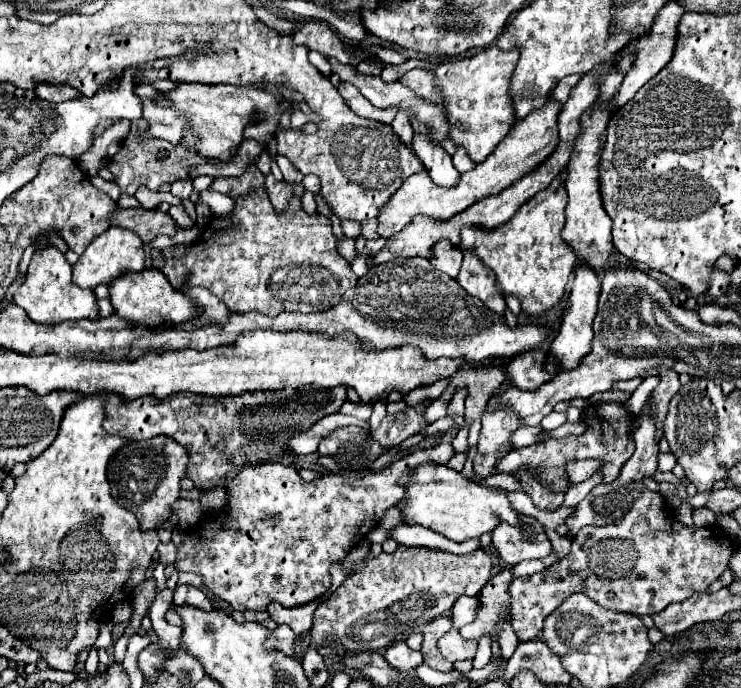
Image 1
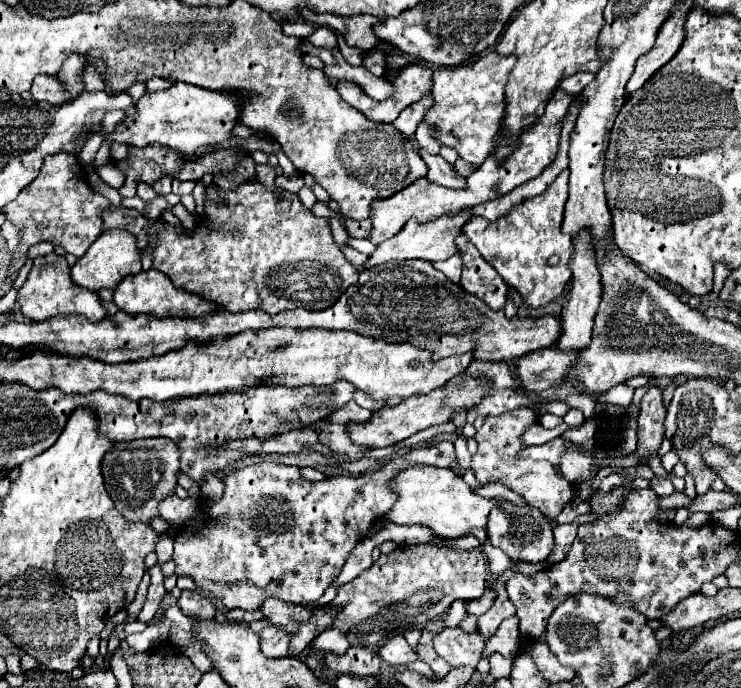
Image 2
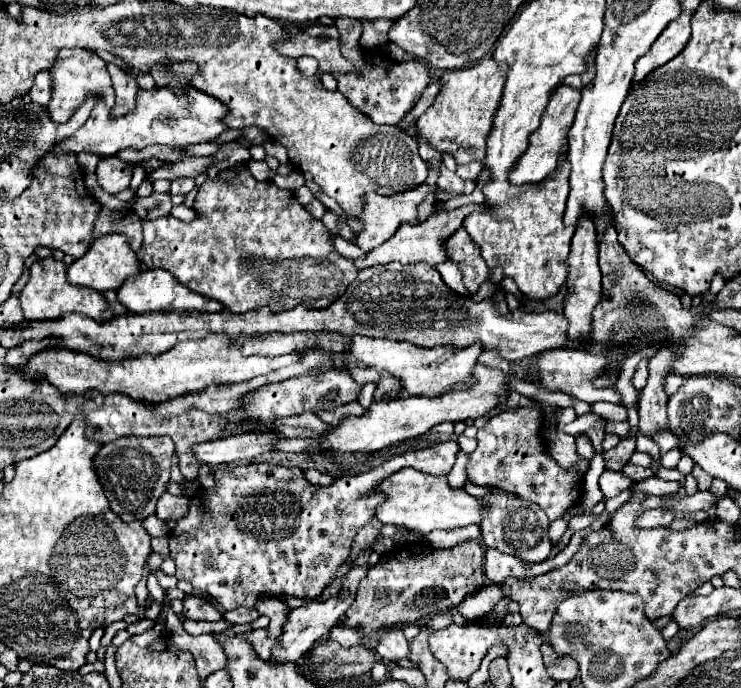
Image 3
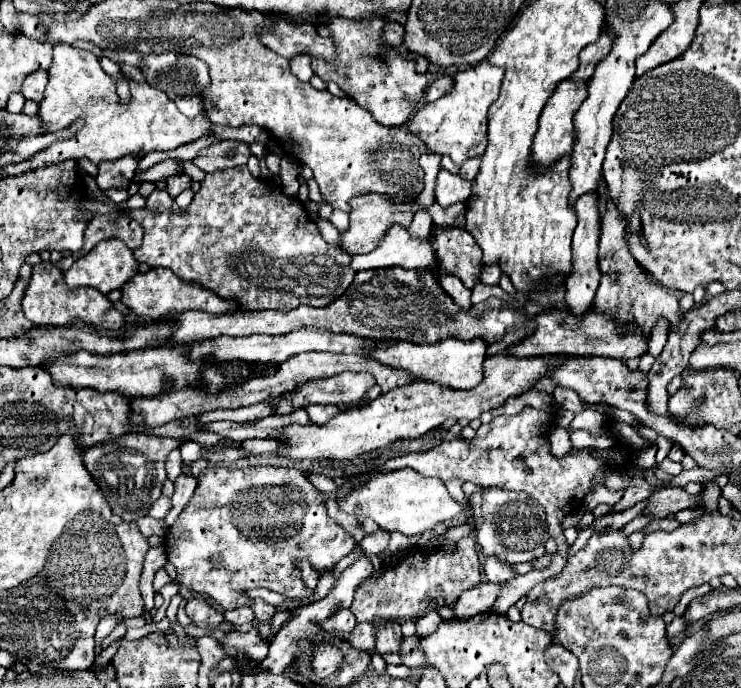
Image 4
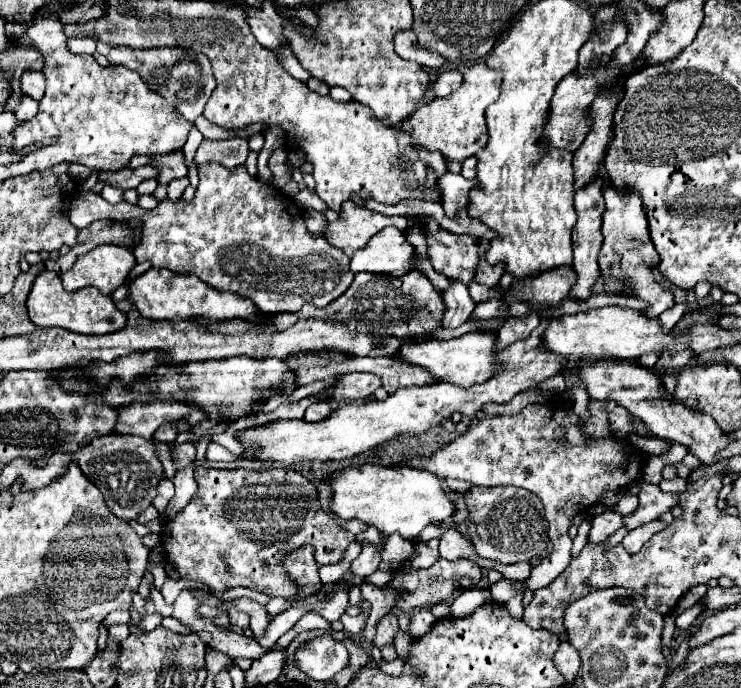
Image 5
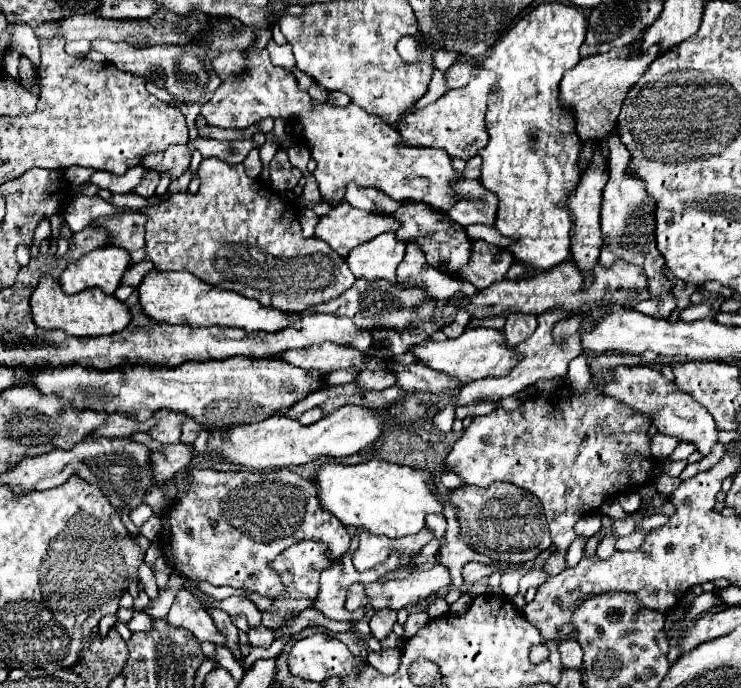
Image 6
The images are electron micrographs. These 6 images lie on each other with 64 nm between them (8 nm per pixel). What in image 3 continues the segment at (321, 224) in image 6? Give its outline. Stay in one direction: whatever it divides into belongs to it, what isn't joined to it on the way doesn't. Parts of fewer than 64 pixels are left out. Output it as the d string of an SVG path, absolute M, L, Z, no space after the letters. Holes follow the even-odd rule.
M426 184L408 190L408 192L400 192L400 194L392 194L392 196L380 196L376 192L368 192L368 196L364 196L364 212L360 216L356 216L356 220L362 224L362 230L358 234L354 234L354 244L364 250L364 252L372 252L374 248L378 248L382 242L386 242L396 228L404 222L404 224L416 224L416 214L418 214L418 204L426 198L426 194L436 192L432 188L428 188Z

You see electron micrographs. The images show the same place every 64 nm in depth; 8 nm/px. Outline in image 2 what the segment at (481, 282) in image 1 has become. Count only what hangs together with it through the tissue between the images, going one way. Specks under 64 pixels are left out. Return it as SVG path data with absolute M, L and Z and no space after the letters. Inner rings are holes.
M464 232L456 236L456 248L462 256L462 288L484 300L492 310L504 308L508 286L486 260L480 260L480 252L468 244Z

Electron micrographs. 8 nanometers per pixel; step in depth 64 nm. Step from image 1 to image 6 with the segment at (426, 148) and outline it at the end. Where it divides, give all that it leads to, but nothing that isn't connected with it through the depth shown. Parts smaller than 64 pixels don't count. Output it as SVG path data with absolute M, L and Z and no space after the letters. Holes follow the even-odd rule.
M460 180L454 182L456 192L460 194L462 200L452 206L448 216L458 222L460 226L470 226L470 224L486 224L494 226L496 222L496 196L488 192L480 180ZM478 196L484 198L484 202L478 200Z

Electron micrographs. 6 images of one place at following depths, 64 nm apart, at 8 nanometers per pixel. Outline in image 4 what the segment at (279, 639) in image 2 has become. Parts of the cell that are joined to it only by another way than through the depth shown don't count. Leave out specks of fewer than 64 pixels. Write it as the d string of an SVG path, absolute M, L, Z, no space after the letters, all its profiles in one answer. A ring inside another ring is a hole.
M256 630L250 632L230 632L222 640L218 640L222 650L228 656L244 654L252 662L262 662L268 654L268 644L258 636Z

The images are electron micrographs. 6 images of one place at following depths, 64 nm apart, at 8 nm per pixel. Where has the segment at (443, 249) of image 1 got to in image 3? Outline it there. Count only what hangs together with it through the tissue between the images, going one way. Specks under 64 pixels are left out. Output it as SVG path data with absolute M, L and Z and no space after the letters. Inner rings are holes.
M446 260L446 262L440 264L436 270L440 272L444 284L448 284L458 296L470 296L470 292L468 292L468 290L464 288L464 284L462 284L462 274L458 272L458 266L454 266L454 262L448 262L448 260Z

